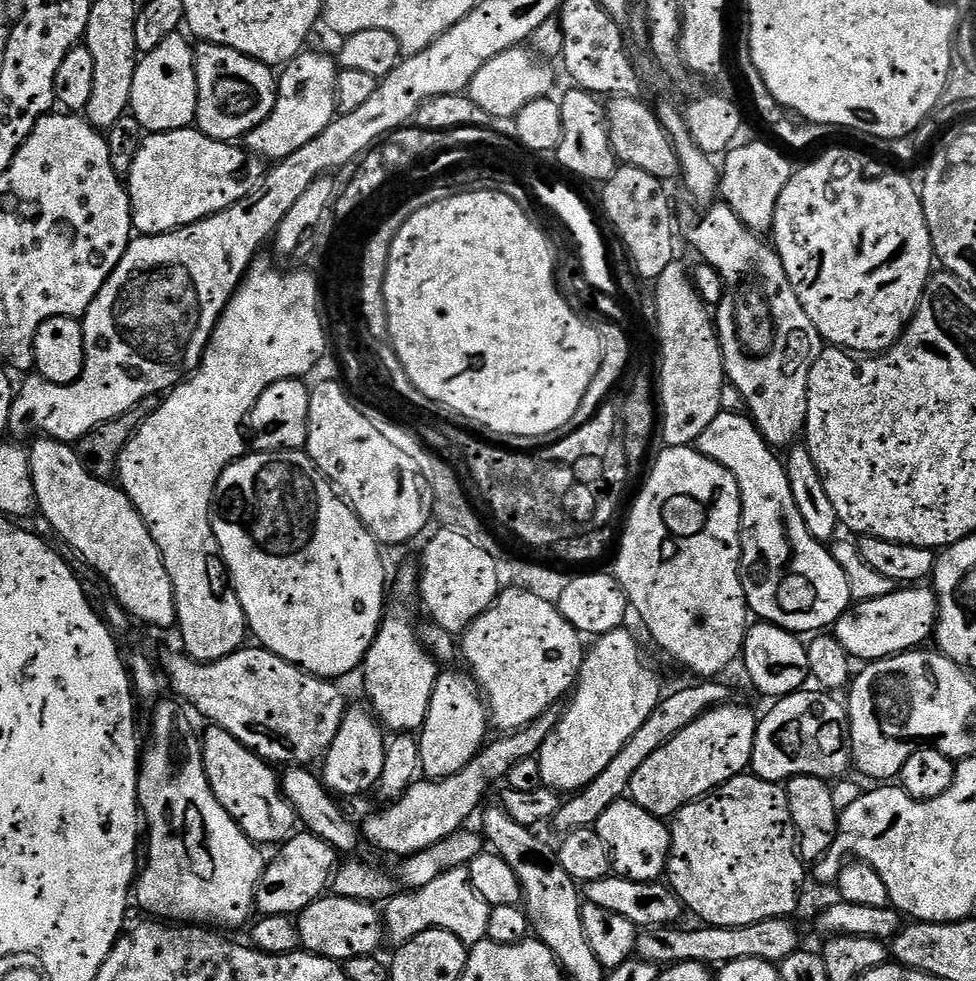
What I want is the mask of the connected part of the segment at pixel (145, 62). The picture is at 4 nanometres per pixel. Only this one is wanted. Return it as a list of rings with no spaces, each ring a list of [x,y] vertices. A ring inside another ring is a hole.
[[[177,34],[166,38],[166,42],[161,42],[155,50],[139,57],[134,74],[130,112],[145,133],[173,132],[189,127],[195,121],[197,94],[194,44],[187,35]]]

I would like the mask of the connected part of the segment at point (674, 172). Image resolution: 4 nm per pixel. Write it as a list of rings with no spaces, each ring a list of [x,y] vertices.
[[[618,96],[607,101],[608,129],[614,154],[621,165],[646,170],[646,174],[654,174],[654,178],[665,182],[675,181],[680,175],[680,163],[672,139],[666,130],[662,130],[655,111],[642,101],[634,96]]]

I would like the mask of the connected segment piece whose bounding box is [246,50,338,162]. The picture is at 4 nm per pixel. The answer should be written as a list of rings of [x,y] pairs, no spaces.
[[[305,50],[294,60],[289,60],[284,73],[279,73],[274,110],[246,137],[247,151],[268,162],[284,160],[294,150],[302,150],[306,142],[314,142],[326,126],[335,120],[336,110],[336,74],[338,64],[335,59],[323,56],[320,52]]]

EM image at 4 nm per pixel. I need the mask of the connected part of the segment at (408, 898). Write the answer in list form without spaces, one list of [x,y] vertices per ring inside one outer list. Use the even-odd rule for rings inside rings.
[[[451,868],[434,878],[430,886],[408,890],[403,894],[405,896],[393,895],[382,908],[384,930],[387,939],[393,940],[393,945],[402,945],[428,928],[450,930],[450,934],[469,946],[487,937],[493,907],[480,897],[478,890],[474,890],[467,868]]]

